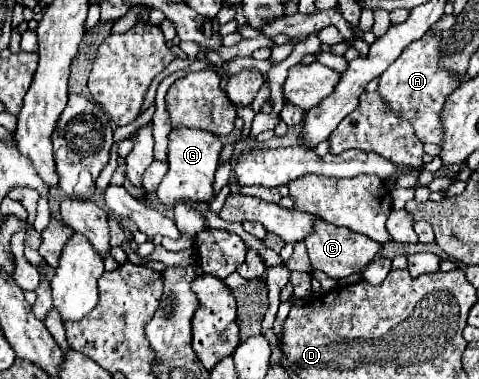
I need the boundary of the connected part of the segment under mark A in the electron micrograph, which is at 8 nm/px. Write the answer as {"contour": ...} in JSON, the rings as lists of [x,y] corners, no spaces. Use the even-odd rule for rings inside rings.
{"contour":[[[428,33],[428,37],[414,41],[380,75],[378,81],[378,95],[386,103],[388,111],[398,113],[400,119],[408,121],[422,143],[436,143],[436,145],[442,145],[444,141],[444,125],[440,121],[440,109],[444,107],[448,95],[454,93],[462,83],[458,73],[442,65],[444,55],[440,49],[440,41],[442,41],[442,33]]]}

